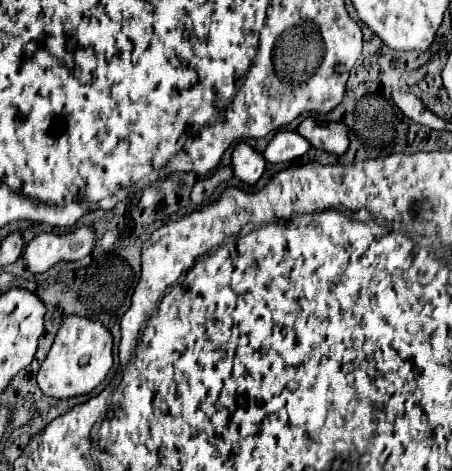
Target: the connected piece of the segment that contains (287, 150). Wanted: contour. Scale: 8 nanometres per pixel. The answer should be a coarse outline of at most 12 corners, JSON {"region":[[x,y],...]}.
{"region":[[277,132],[263,156],[269,164],[295,162],[309,142],[297,132]]}

